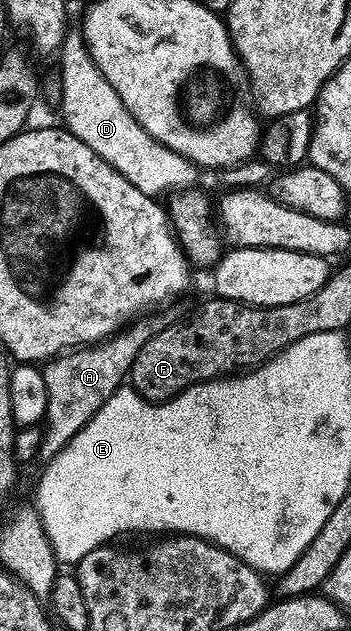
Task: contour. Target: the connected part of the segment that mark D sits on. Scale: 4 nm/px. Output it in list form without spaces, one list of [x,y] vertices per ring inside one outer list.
[[[75,26],[68,31],[59,59],[61,59],[62,68],[61,110],[65,120],[64,127],[66,131],[71,132],[79,141],[89,146],[104,162],[118,170],[131,185],[135,186],[137,190],[140,190],[146,196],[161,198],[165,193],[165,195],[168,195],[175,191],[183,192],[194,189],[198,185],[196,183],[199,180],[199,176],[201,176],[201,170],[184,158],[184,156],[177,155],[176,152],[169,150],[163,143],[157,142],[132,118],[131,112],[121,102],[116,88],[112,86],[112,83],[105,78],[100,68],[97,67],[80,27]]]

